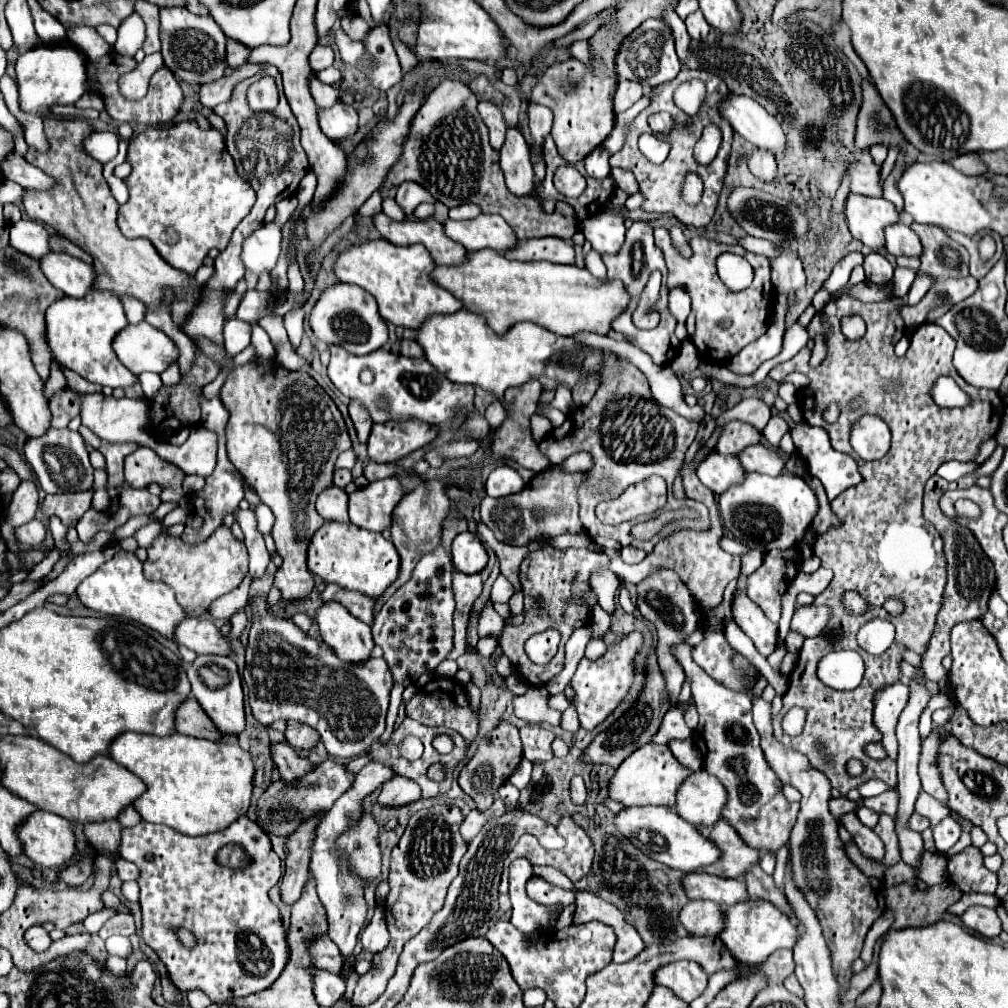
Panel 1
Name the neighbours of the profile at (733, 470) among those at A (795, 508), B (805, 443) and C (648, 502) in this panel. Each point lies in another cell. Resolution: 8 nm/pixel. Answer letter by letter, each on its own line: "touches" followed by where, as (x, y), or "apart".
A: touches (734, 485)
B: apart
C: apart

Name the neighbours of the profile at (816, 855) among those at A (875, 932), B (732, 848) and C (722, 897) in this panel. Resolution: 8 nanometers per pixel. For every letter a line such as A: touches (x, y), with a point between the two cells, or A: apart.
A: touches (867, 932)
B: apart
C: apart

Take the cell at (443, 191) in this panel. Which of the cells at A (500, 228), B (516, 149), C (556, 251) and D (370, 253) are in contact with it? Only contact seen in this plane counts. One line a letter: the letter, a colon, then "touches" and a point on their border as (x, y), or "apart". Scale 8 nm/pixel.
A: touches (505, 221)
B: touches (504, 179)
C: touches (546, 236)
D: apart

